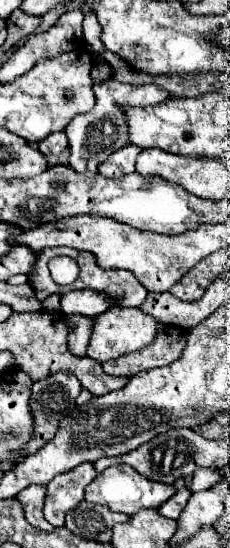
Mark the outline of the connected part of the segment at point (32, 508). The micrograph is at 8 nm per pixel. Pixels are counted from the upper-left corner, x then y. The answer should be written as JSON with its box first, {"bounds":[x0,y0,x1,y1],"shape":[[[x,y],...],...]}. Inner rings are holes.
{"bounds":[17,486,55,532],"shape":[[[29,486],[17,494],[17,500],[23,504],[27,522],[43,532],[53,532],[55,528],[43,516],[43,500],[45,500],[45,486]]]}

